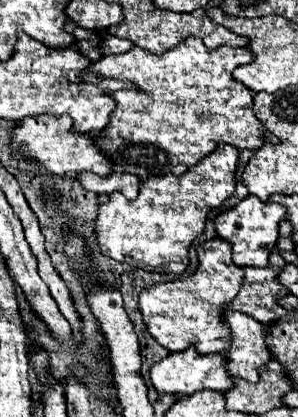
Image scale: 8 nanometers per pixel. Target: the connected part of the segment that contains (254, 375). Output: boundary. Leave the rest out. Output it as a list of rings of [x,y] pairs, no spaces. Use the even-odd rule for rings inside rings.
[[[227,311],[223,315],[231,327],[231,347],[225,351],[225,367],[233,377],[247,381],[259,381],[259,367],[269,363],[269,349],[265,345],[267,331],[263,323],[257,323],[249,315],[239,311]]]

